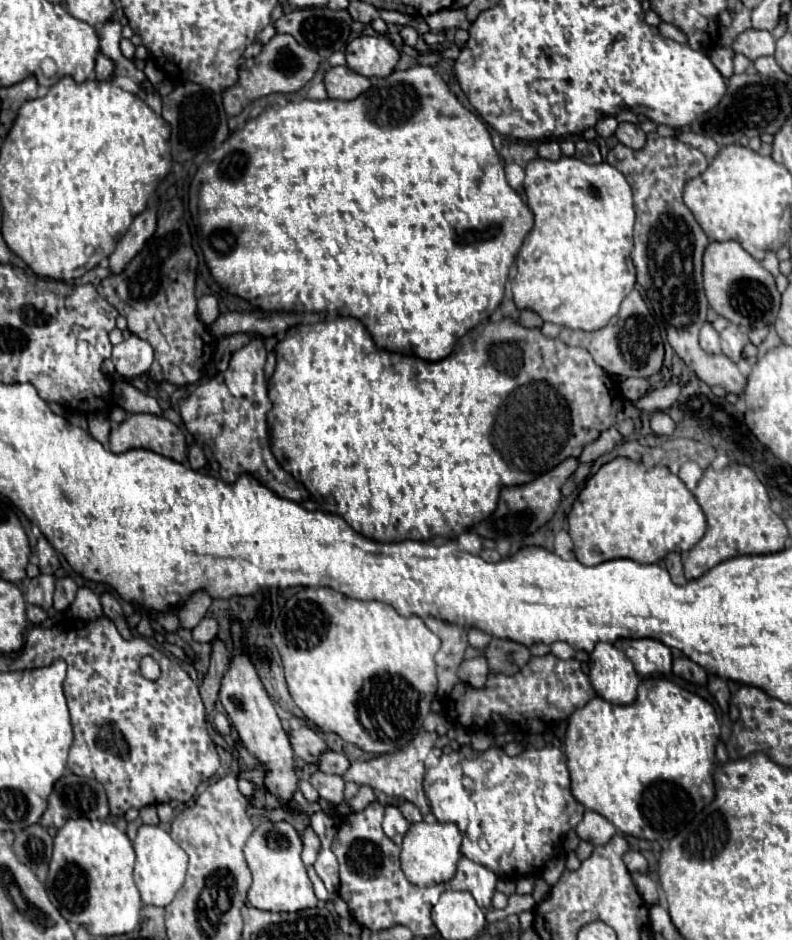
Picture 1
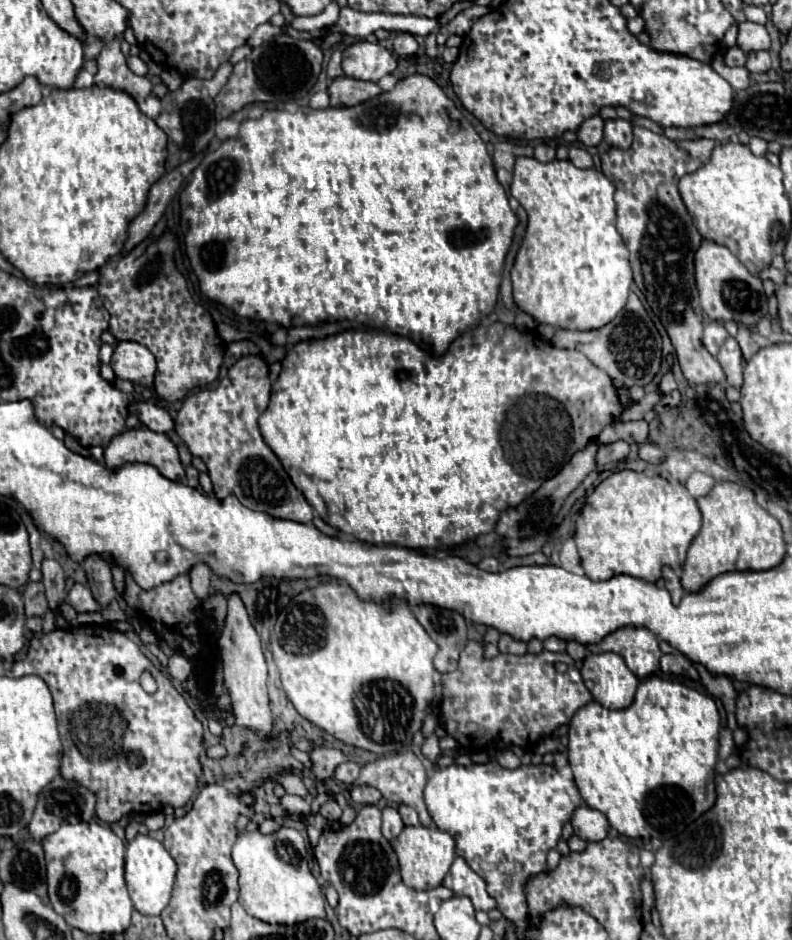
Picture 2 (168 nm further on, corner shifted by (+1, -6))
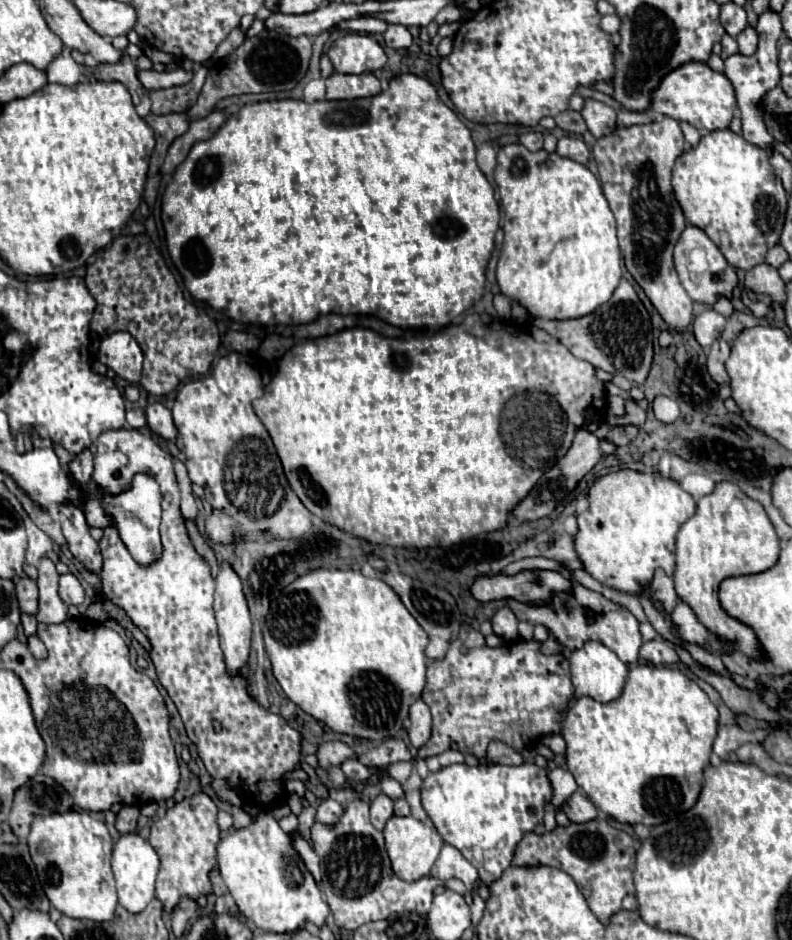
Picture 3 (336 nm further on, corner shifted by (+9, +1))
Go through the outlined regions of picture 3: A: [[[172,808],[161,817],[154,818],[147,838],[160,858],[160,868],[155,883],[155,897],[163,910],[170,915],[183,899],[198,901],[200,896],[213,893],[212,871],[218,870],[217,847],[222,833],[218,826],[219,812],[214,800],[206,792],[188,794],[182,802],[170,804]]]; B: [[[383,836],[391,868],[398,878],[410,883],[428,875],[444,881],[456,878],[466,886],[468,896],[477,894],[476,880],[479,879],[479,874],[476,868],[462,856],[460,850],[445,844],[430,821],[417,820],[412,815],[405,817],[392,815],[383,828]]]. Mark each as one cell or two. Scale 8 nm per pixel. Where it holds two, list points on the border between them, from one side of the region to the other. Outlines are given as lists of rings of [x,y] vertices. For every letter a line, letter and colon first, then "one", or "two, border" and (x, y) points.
A: one
B: two, border (444, 842), (431, 866), (430, 874)

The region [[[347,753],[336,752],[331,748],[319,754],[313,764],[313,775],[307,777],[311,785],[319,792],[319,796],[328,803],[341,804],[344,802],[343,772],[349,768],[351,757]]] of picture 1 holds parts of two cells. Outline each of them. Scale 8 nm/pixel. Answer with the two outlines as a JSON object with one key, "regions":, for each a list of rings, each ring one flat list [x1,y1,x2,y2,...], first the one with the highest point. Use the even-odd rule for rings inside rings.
{"regions":[[[331,748,319,754,317,762,313,764,314,769,320,769,327,774,343,776,343,772,349,768,351,757,347,759,347,753,336,752]],[[313,769,313,775,307,777,311,785,319,792,319,796,326,799,328,803,341,804,344,802,343,776,337,774,327,774,320,769]]]}

